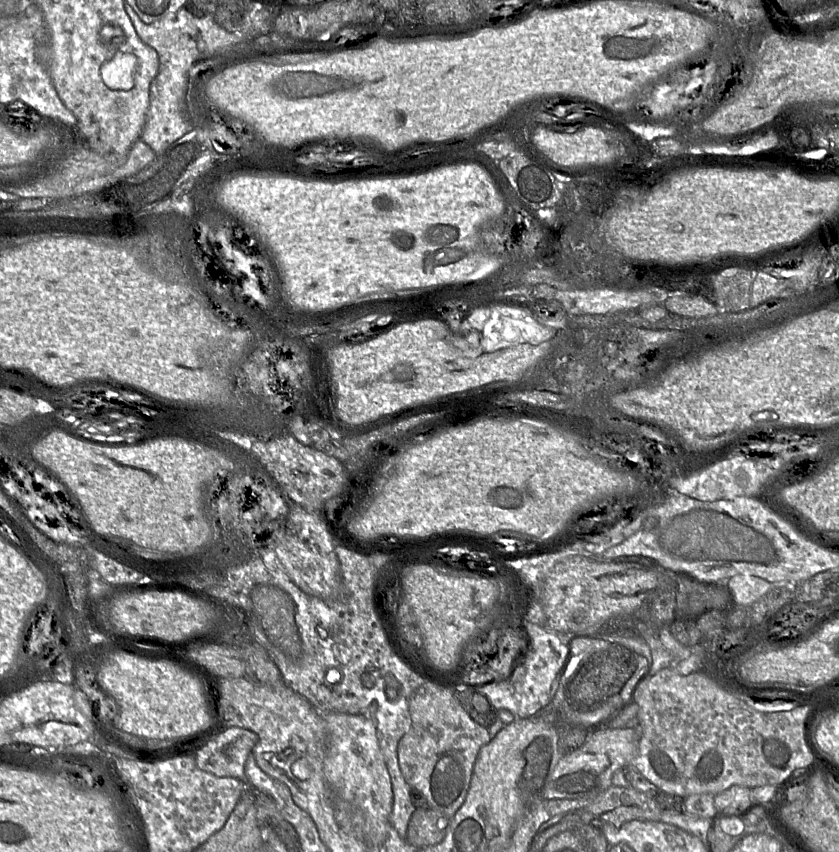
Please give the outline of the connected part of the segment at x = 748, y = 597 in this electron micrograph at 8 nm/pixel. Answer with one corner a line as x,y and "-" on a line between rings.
737,574
725,585
732,596
732,602
742,606
751,606
773,588
771,582
747,574

